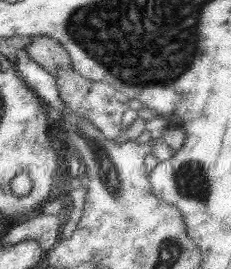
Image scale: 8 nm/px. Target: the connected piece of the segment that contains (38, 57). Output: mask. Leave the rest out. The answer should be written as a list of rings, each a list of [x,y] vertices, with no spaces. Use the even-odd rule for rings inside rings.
[[[44,36],[31,38],[31,44],[25,46],[24,50],[34,62],[47,70],[50,75],[55,74],[57,68],[70,65],[67,52],[51,38]]]

